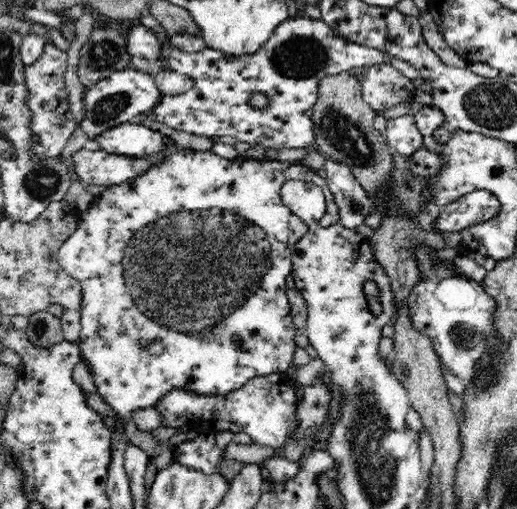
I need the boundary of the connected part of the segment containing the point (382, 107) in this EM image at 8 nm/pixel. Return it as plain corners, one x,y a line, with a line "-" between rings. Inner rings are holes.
389,63
367,68
364,79
359,80
364,102
380,114
397,104
411,104
414,100
414,83

